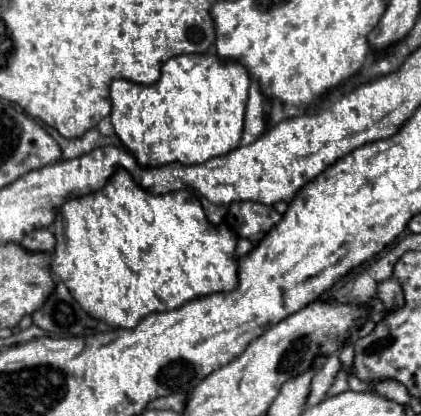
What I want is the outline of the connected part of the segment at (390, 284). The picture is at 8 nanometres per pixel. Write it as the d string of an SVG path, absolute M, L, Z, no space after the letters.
M386 279L382 283L378 283L378 293L376 297L384 303L384 307L388 311L400 309L404 305L404 293L402 293L402 285L394 279Z

